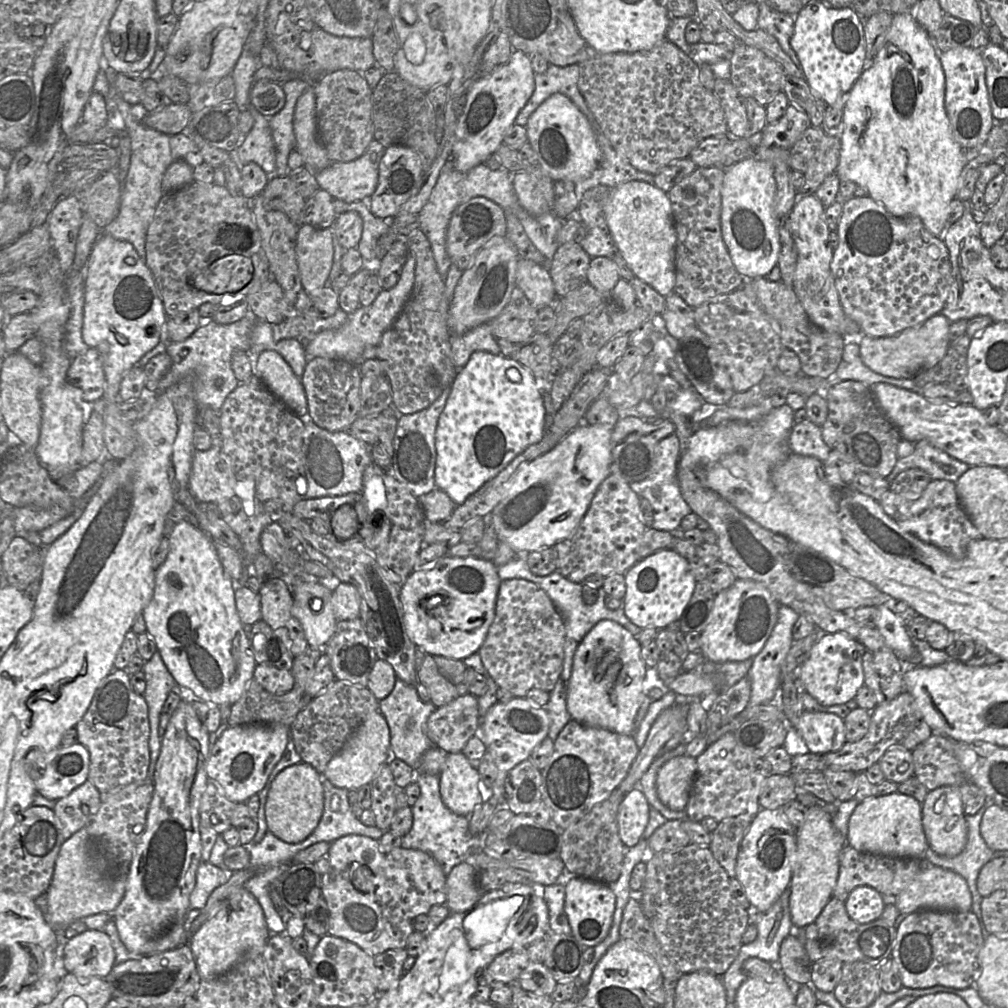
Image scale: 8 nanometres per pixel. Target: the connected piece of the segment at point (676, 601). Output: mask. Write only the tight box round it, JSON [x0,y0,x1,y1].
[622,550,697,630]

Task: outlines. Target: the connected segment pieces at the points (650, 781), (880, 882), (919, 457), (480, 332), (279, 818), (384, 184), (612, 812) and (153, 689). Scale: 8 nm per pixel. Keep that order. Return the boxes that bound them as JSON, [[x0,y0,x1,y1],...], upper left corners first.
[[635,744,687,821],[833,844,922,902],[885,439,970,484],[451,323,501,369],[265,762,324,843],[367,145,423,219],[560,788,626,884],[142,650,177,780]]

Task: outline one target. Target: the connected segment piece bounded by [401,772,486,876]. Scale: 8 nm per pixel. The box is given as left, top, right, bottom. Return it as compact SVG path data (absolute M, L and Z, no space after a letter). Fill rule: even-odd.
M417 772L415 780L420 787L420 795L411 807L413 823L410 831L402 837L401 847L418 849L431 855L442 867L447 876L452 868L470 859L471 854L483 850L486 832L473 835L469 831L469 816L457 815L443 802L440 794L438 775Z

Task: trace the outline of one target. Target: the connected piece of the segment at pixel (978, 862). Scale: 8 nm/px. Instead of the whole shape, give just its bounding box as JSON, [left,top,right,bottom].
[924,796,994,937]

